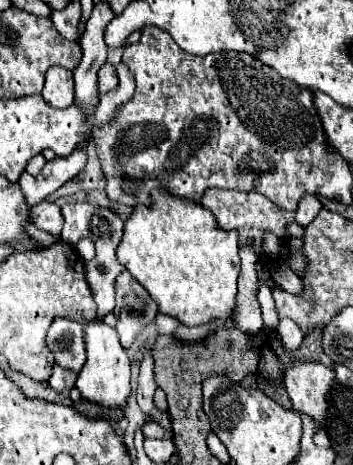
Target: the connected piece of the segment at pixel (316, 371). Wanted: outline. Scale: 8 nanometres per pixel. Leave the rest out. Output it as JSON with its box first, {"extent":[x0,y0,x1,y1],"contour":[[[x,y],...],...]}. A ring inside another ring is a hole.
{"extent":[284,362,334,448],"contour":[[[296,362],[288,366],[284,374],[284,386],[292,400],[292,410],[306,414],[320,425],[320,431],[314,436],[314,444],[328,448],[330,438],[324,430],[328,416],[328,394],[334,384],[334,372],[318,362]]]}

